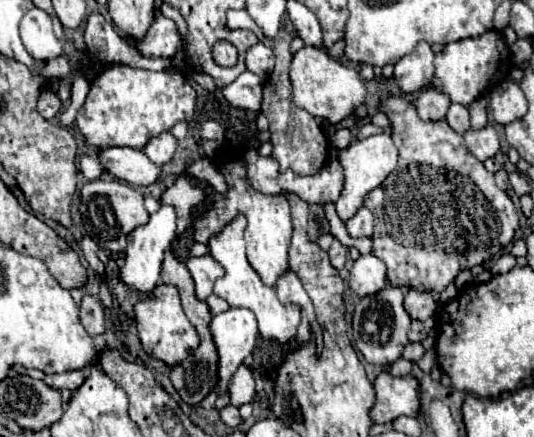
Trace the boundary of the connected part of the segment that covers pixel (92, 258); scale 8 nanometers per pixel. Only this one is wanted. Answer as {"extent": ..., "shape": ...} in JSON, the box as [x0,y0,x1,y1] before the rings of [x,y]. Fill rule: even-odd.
{"extent":[78,235,104,275],"shape":[[[86,235],[80,239],[80,243],[78,243],[78,245],[80,245],[80,249],[82,249],[82,253],[84,253],[86,261],[90,263],[90,267],[92,267],[92,269],[96,269],[96,273],[98,273],[98,275],[104,275],[104,263],[96,257],[98,245],[96,245],[90,237],[86,237]]]}

